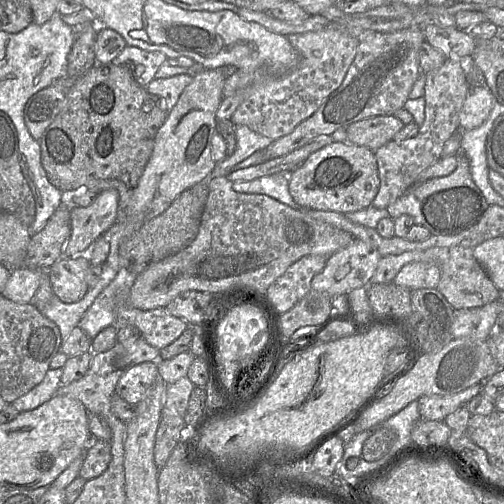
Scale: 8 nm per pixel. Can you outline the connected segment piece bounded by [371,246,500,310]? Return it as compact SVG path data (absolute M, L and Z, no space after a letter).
M461 246L432 247L423 251L409 251L400 255L382 257L371 278L371 284L393 282L401 268L413 262L432 264L440 269L440 280L437 289L454 310L477 308L500 299L500 291L474 257L474 249Z

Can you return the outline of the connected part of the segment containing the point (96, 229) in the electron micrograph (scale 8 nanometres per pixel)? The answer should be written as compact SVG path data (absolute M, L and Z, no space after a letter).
M107 189L87 207L71 206L71 234L62 257L88 254L94 242L118 221L119 193Z

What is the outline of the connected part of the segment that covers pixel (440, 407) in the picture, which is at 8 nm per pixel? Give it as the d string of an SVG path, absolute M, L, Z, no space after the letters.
M478 383L452 395L422 396L418 399L421 418L444 421L448 414L454 412L460 405L467 405L482 391L483 383Z

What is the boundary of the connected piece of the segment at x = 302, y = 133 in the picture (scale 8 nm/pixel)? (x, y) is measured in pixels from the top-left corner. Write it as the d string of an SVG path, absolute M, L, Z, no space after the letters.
M411 27L390 33L365 31L365 33L358 38L360 44L356 56L342 84L324 100L313 115L302 121L290 134L274 140L267 146L267 148L264 149L267 158L273 159L287 155L310 143L319 136L332 137L332 134L336 130L347 128L357 121L375 116L394 115L395 111L404 108L413 85L422 74L419 66L419 50L423 42L426 41L423 28Z

